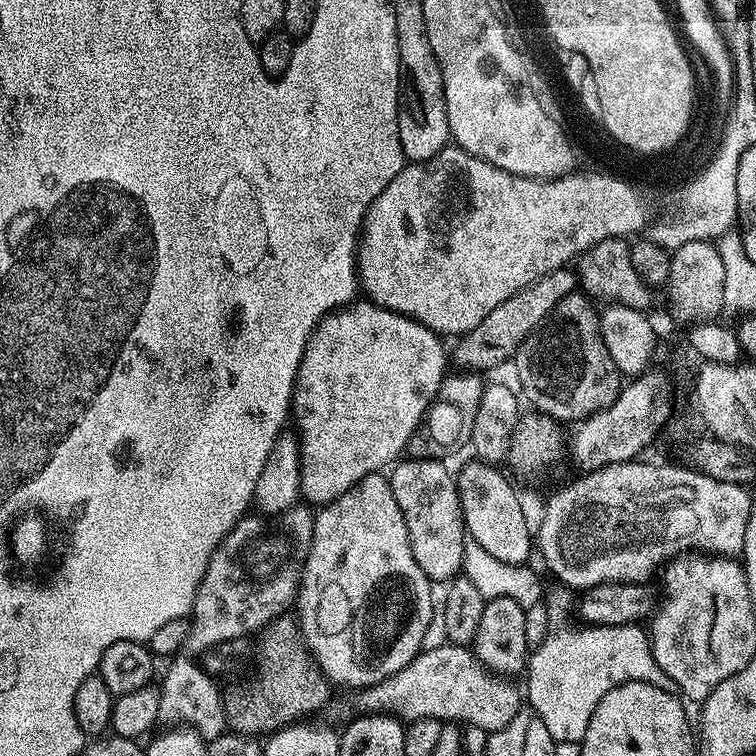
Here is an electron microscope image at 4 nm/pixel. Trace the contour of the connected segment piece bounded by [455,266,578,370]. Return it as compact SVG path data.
M571 267L555 268L518 290L518 294L506 298L502 306L494 306L494 310L490 310L490 314L486 314L486 318L482 318L482 322L474 326L474 330L455 341L456 364L460 367L457 369L484 370L480 368L496 368L503 360L511 361L521 342L552 315L554 306L558 306L562 298L573 295L577 288L577 273Z

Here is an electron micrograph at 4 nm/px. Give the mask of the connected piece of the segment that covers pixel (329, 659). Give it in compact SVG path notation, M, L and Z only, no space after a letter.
M371 472L366 478L359 480L353 488L346 490L346 494L323 505L315 513L312 521L312 541L308 557L304 559L304 570L300 574L300 591L294 605L295 611L300 611L298 623L300 631L304 634L307 651L312 653L312 658L316 660L321 671L333 685L345 684L346 687L352 688L351 690L359 690L367 688L369 684L376 684L379 680L385 680L388 676L393 676L395 672L405 668L416 657L416 653L421 651L422 645L425 643L425 641L423 642L424 635L427 634L428 627L432 624L432 588L434 588L433 581L428 579L422 566L418 566L418 562L414 562L414 554L410 550L410 538L406 530L406 518L394 498L391 479L380 472Z

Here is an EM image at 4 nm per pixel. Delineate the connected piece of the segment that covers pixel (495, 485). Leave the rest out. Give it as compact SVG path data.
M472 458L455 477L460 493L460 508L464 512L464 526L469 537L486 552L504 563L527 565L528 555L534 552L534 532L528 529L528 516L516 488L499 472L495 463Z

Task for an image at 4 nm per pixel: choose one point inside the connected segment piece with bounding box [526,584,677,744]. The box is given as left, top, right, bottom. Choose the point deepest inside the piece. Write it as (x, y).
(573, 668)

